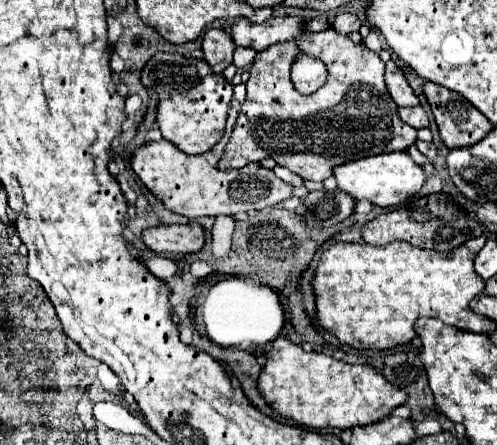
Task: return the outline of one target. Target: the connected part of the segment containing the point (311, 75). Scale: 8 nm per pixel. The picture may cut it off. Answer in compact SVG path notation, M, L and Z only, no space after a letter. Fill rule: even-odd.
M299 56L297 62L291 66L293 86L301 94L313 94L317 88L325 84L325 78L327 78L327 68L317 58Z

